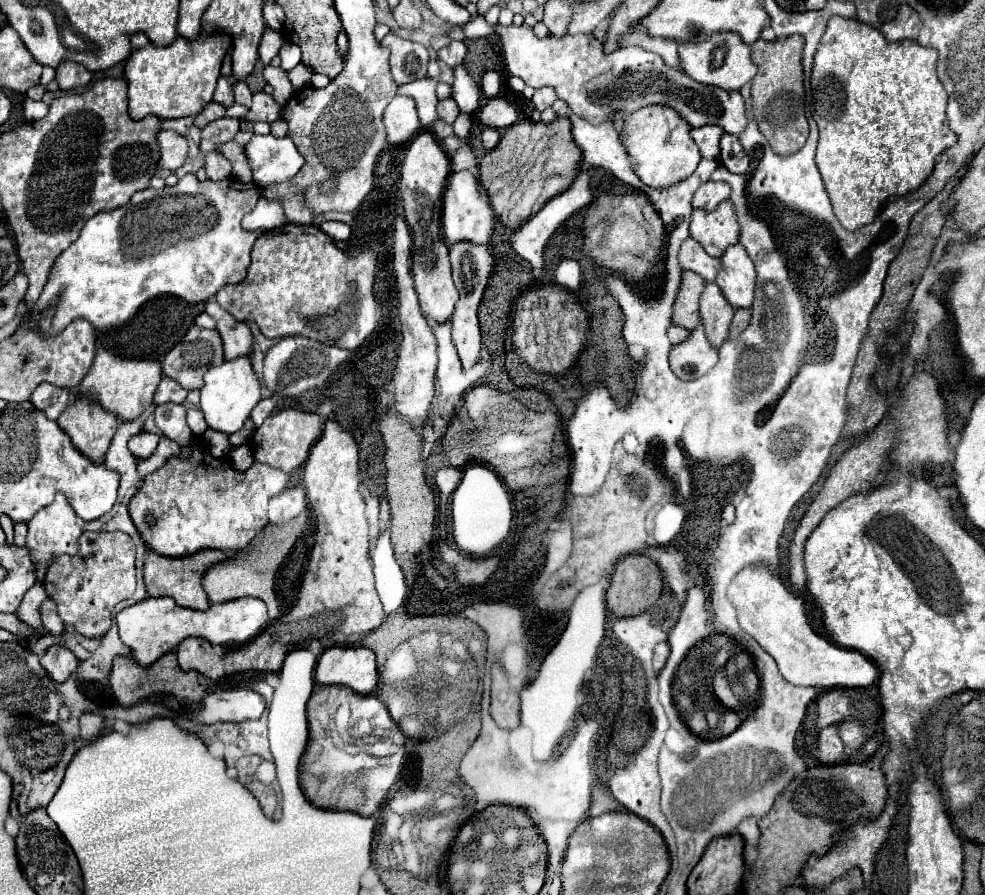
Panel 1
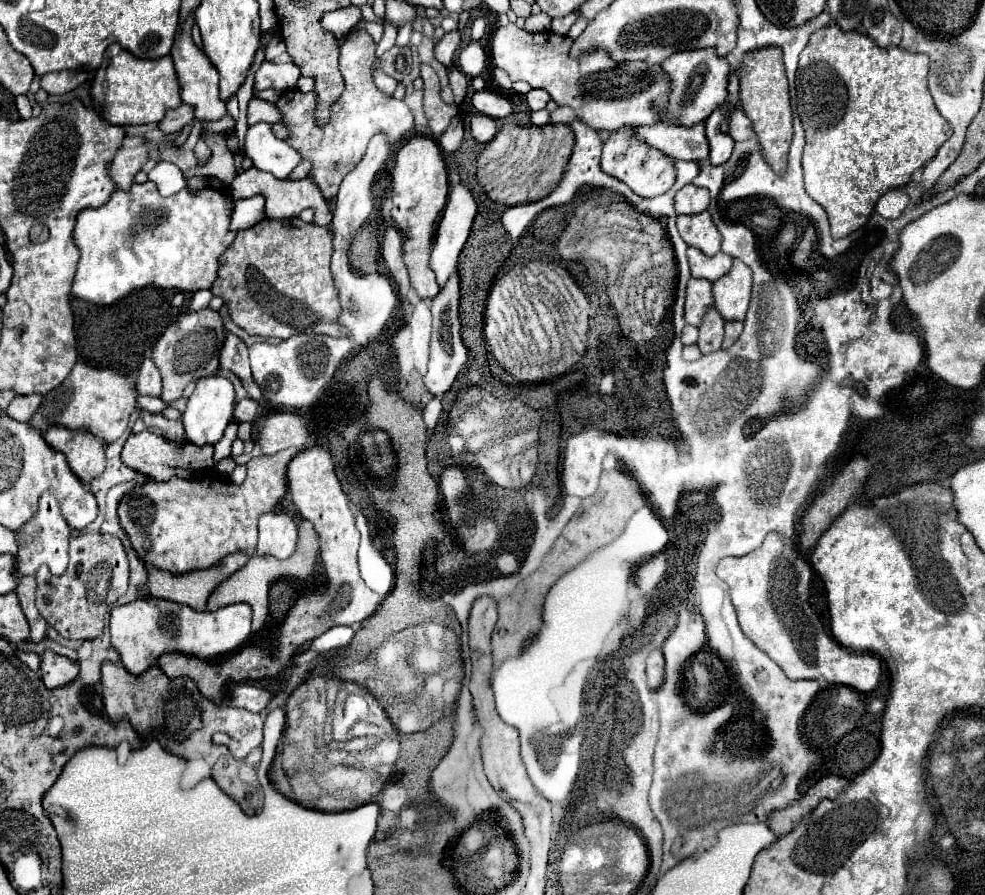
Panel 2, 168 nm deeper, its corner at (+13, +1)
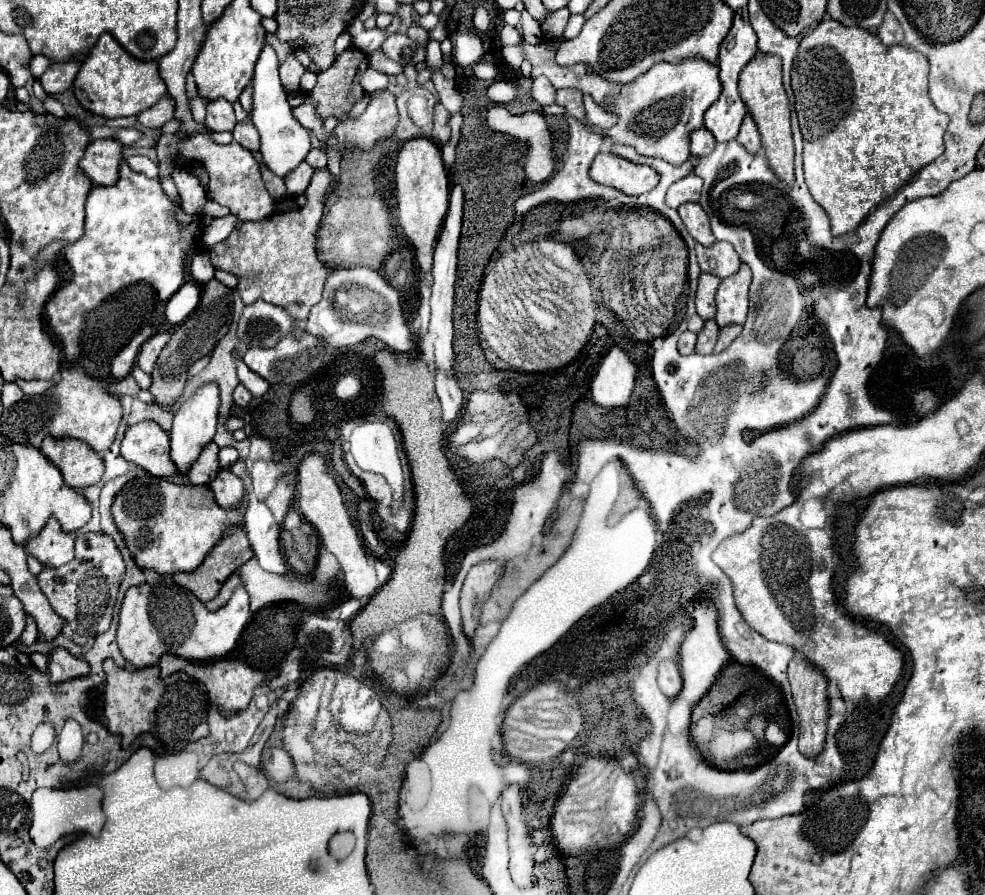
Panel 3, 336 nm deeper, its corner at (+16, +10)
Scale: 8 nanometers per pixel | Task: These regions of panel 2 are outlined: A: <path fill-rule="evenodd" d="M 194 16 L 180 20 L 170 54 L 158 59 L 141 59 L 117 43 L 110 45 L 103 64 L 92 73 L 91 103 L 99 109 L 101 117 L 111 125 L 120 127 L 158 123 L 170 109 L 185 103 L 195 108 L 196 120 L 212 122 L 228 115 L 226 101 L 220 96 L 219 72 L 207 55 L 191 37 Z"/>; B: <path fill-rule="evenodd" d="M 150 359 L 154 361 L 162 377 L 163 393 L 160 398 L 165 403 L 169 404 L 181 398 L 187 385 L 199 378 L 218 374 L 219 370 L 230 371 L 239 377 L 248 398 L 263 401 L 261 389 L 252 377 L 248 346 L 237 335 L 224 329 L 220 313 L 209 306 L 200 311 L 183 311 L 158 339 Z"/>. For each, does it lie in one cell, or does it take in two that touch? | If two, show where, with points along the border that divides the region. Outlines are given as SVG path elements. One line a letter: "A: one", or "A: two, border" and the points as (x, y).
A: two, border (170, 54), (174, 71), (178, 77), (179, 96), (183, 102)
B: two, border (227, 332), (218, 355), (219, 369)

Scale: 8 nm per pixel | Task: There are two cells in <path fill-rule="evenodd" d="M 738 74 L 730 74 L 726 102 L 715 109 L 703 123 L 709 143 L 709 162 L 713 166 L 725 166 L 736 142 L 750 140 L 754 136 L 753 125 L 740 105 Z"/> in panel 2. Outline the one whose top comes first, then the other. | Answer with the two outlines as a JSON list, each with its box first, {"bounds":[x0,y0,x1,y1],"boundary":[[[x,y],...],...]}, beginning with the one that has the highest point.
[{"bounds":[703,74,740,166],"boundary":[[[730,74],[726,102],[720,108],[715,109],[714,113],[711,113],[703,123],[706,127],[706,137],[710,148],[708,160],[713,166],[725,166],[727,160],[731,158],[734,145],[736,145],[728,127],[728,116],[730,109],[740,102],[739,89],[738,74]]]},{"bounds":[728,103,754,142],"boundary":[[[740,103],[735,104],[734,108],[730,109],[728,127],[734,141],[739,142],[753,138],[754,130],[751,124],[751,120],[747,118],[747,114],[744,113]]]}]

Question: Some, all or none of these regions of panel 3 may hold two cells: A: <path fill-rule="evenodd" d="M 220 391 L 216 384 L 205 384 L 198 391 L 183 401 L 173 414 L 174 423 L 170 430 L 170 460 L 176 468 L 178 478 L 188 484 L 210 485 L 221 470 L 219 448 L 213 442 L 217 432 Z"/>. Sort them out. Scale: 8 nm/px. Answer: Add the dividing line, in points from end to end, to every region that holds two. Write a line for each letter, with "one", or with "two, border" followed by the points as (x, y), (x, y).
A: two, border (212, 442), (191, 464), (187, 471), (186, 479)

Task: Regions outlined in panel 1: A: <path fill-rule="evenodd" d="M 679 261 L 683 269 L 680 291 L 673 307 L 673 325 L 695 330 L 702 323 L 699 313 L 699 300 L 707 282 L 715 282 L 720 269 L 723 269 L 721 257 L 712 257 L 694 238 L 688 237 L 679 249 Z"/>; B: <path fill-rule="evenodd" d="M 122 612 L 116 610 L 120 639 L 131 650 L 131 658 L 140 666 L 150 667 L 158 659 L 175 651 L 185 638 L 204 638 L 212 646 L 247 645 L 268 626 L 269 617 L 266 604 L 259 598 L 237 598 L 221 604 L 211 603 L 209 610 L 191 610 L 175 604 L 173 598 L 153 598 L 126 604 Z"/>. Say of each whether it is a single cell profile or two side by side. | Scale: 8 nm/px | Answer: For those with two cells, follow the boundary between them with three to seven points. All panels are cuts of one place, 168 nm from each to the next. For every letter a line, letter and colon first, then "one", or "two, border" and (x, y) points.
A: two, border (683, 271), (695, 271), (707, 281)
B: one

